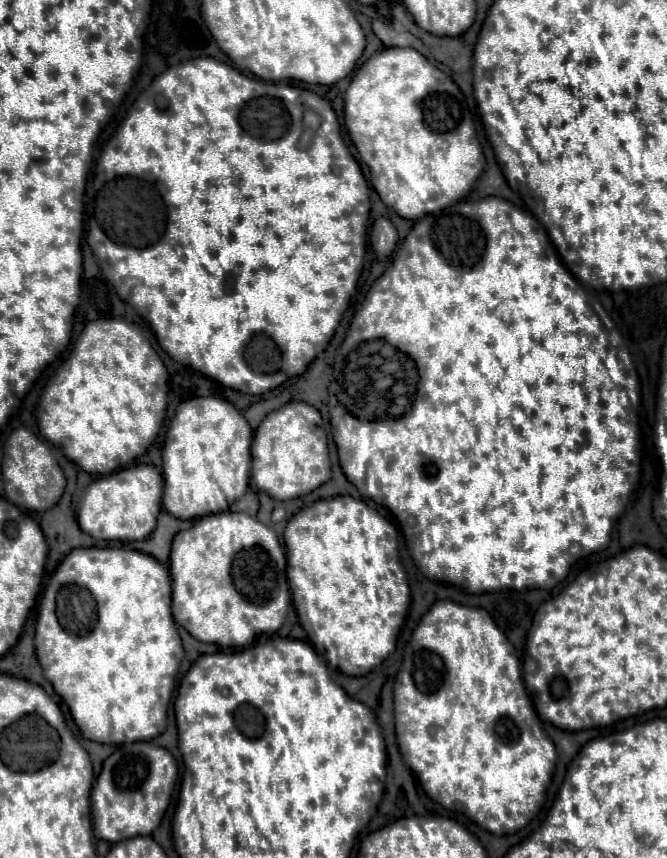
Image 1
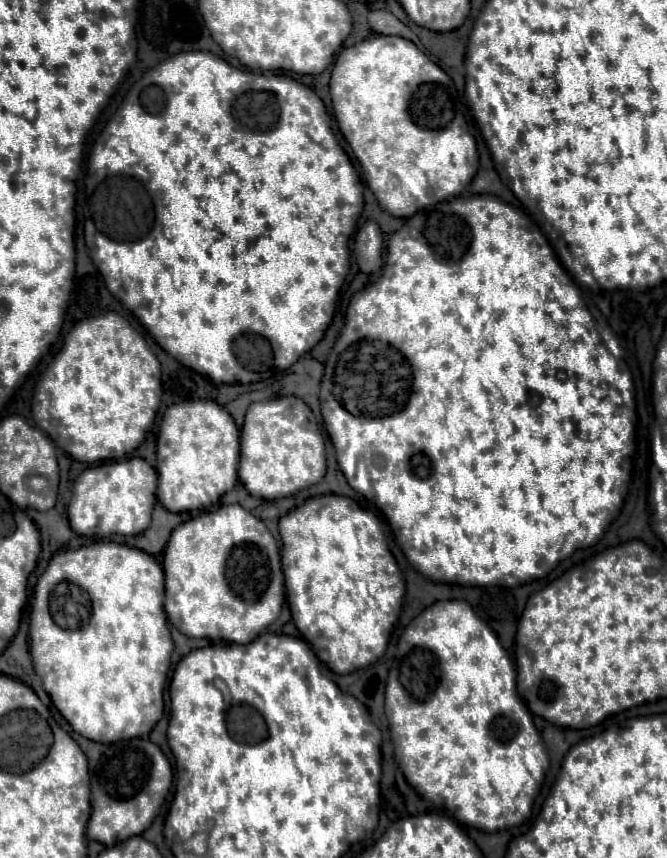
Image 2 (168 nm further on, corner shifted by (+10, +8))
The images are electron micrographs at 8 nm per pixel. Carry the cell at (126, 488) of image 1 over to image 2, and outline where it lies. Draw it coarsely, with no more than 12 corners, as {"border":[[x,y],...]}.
{"border":[[144,458],[84,470],[76,534],[142,534],[156,502]]}

